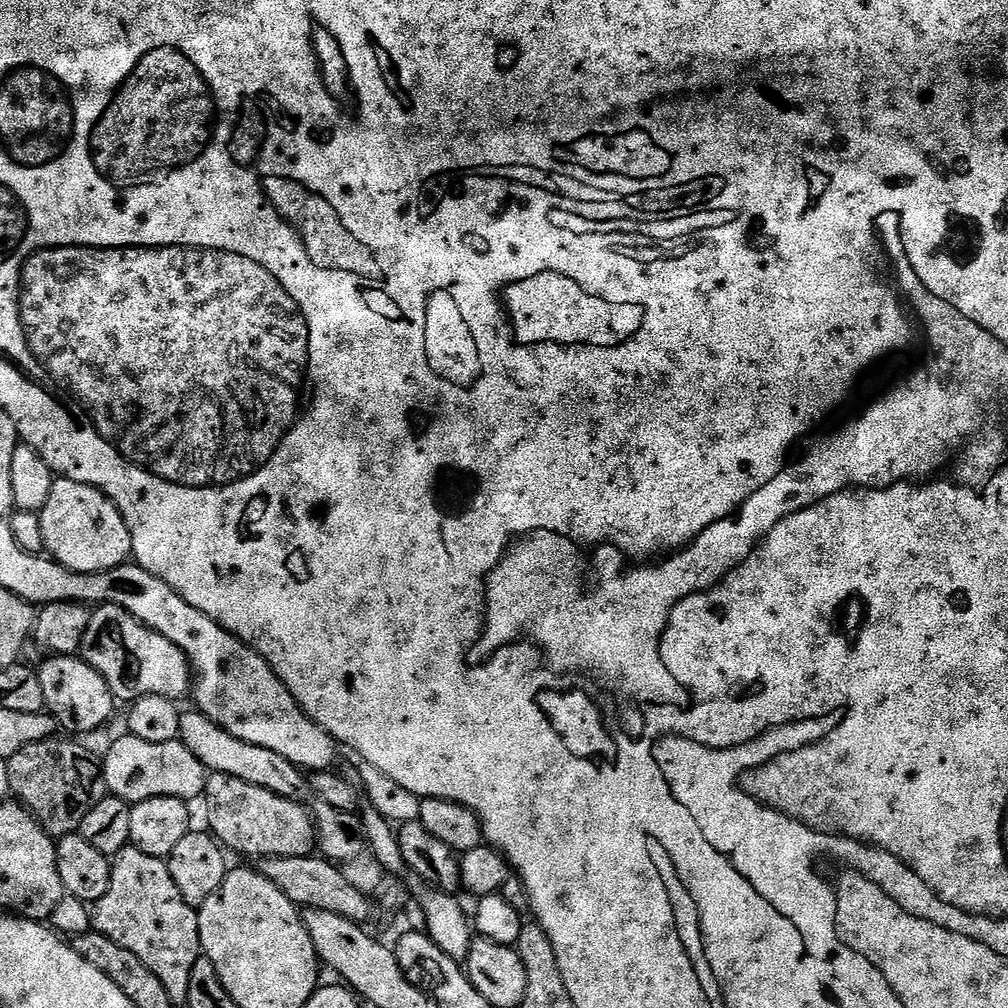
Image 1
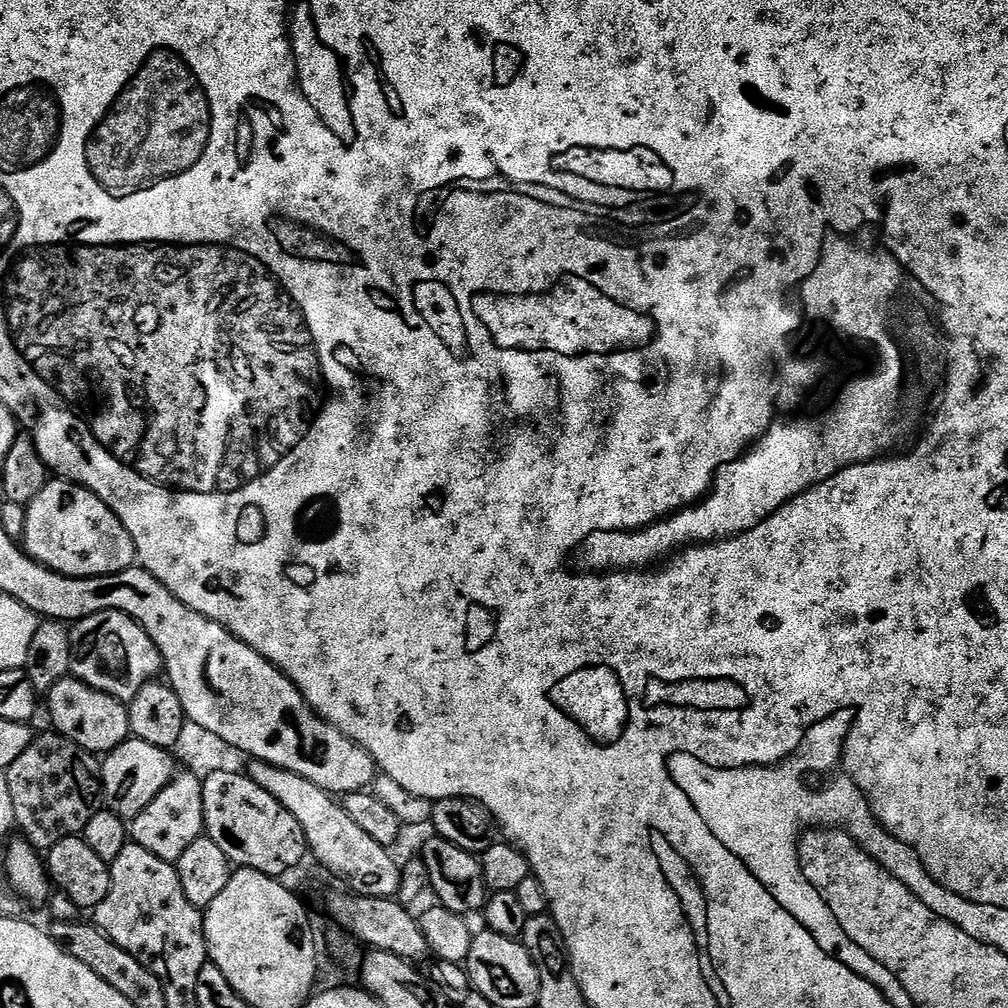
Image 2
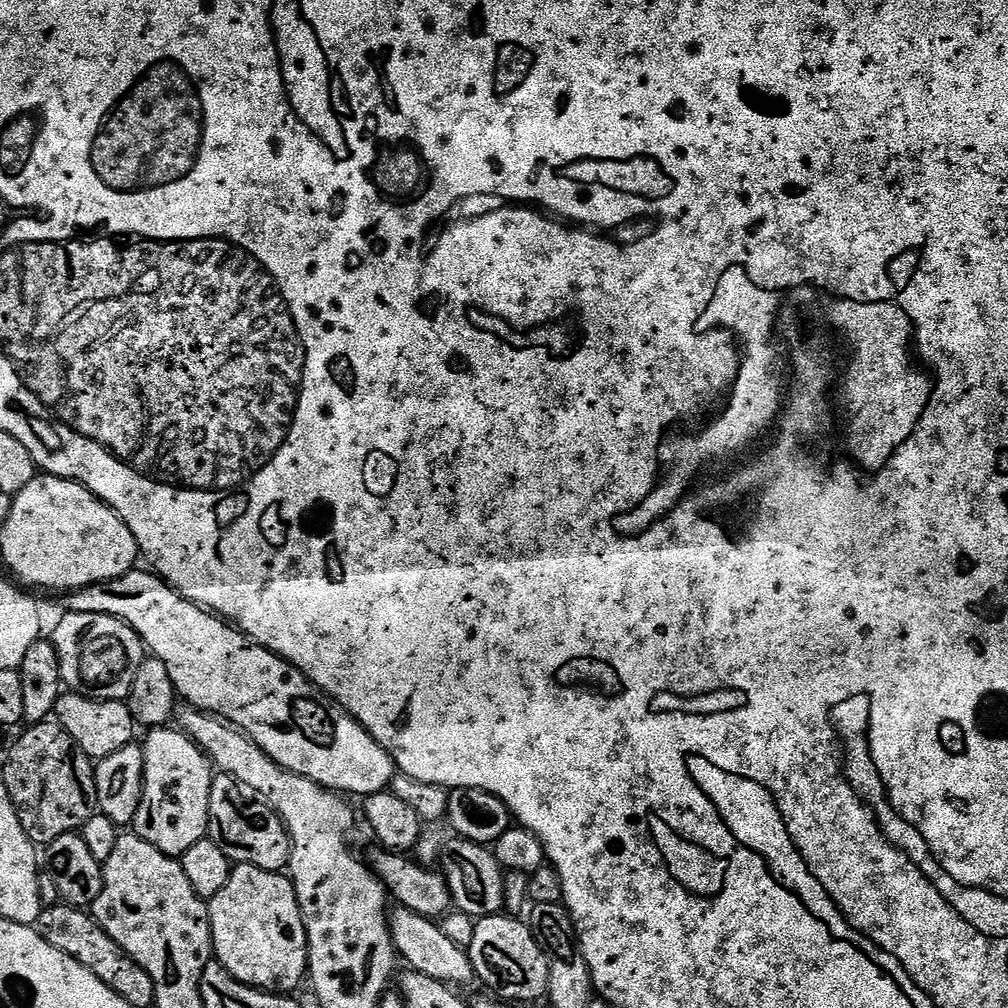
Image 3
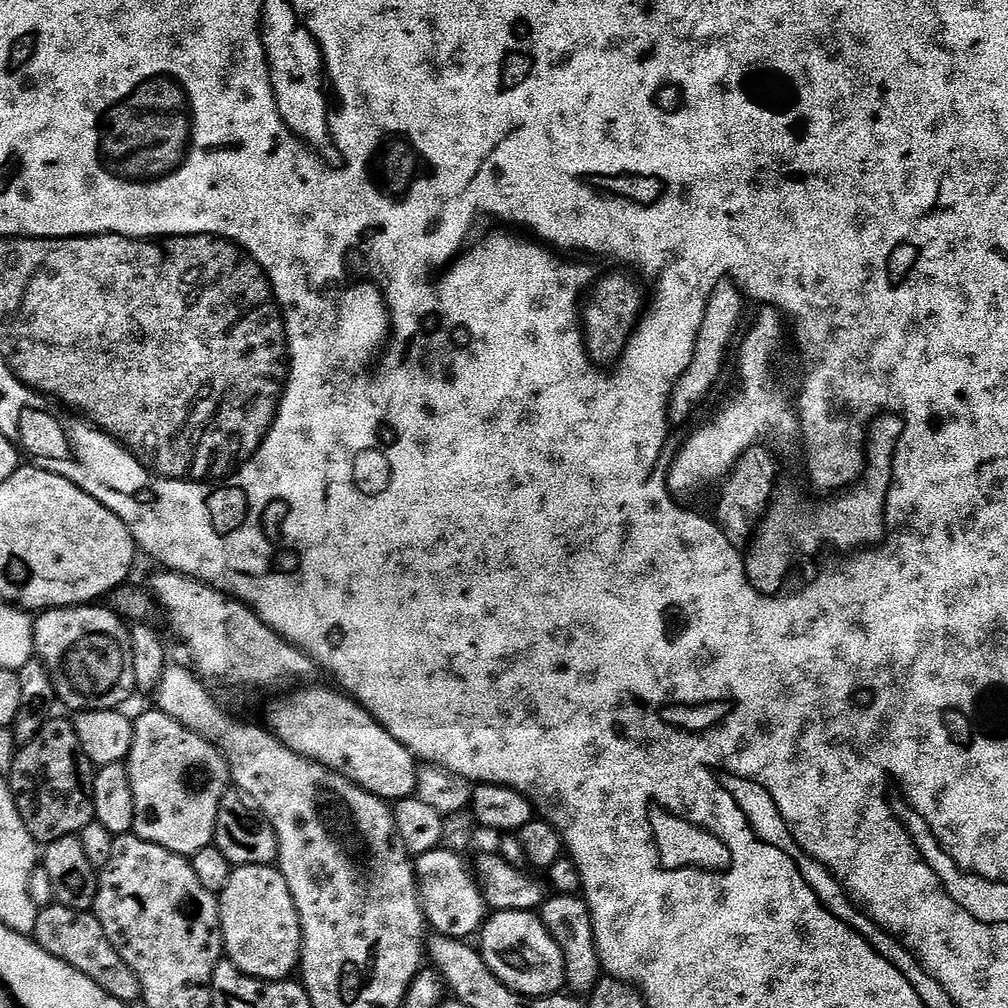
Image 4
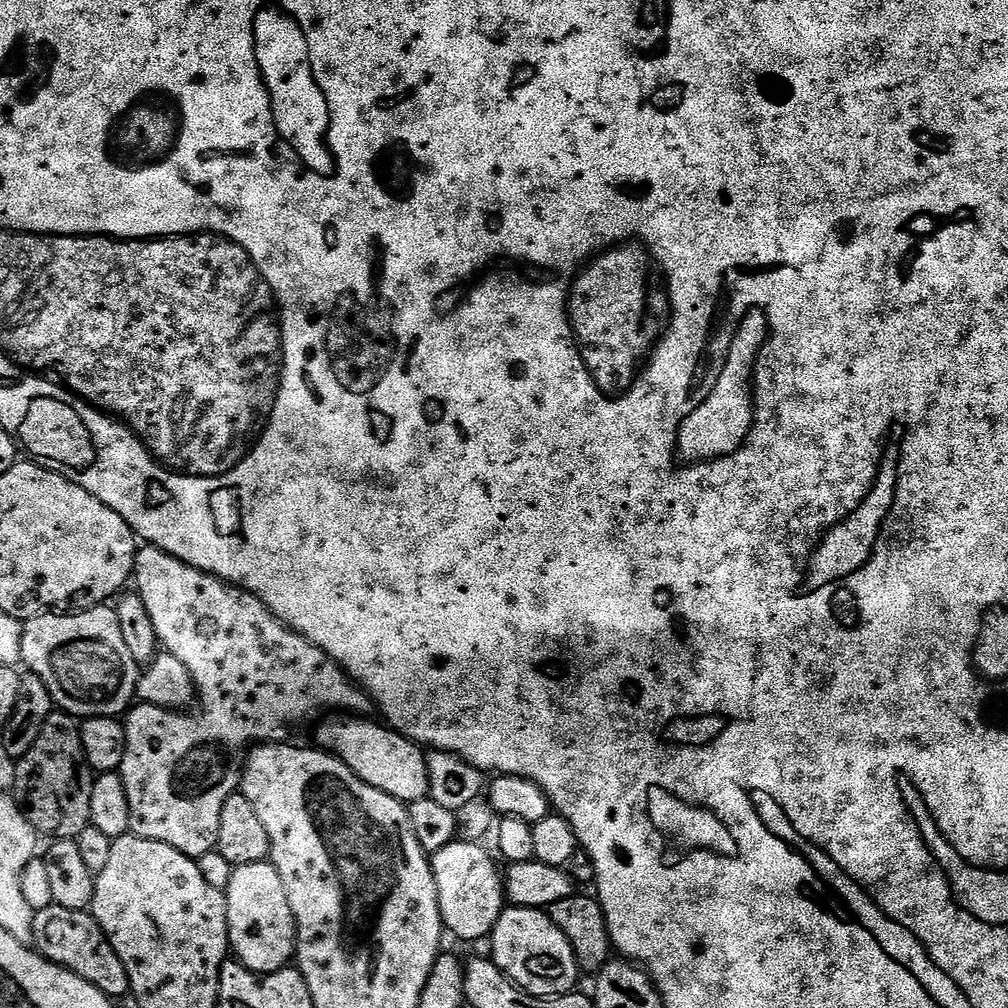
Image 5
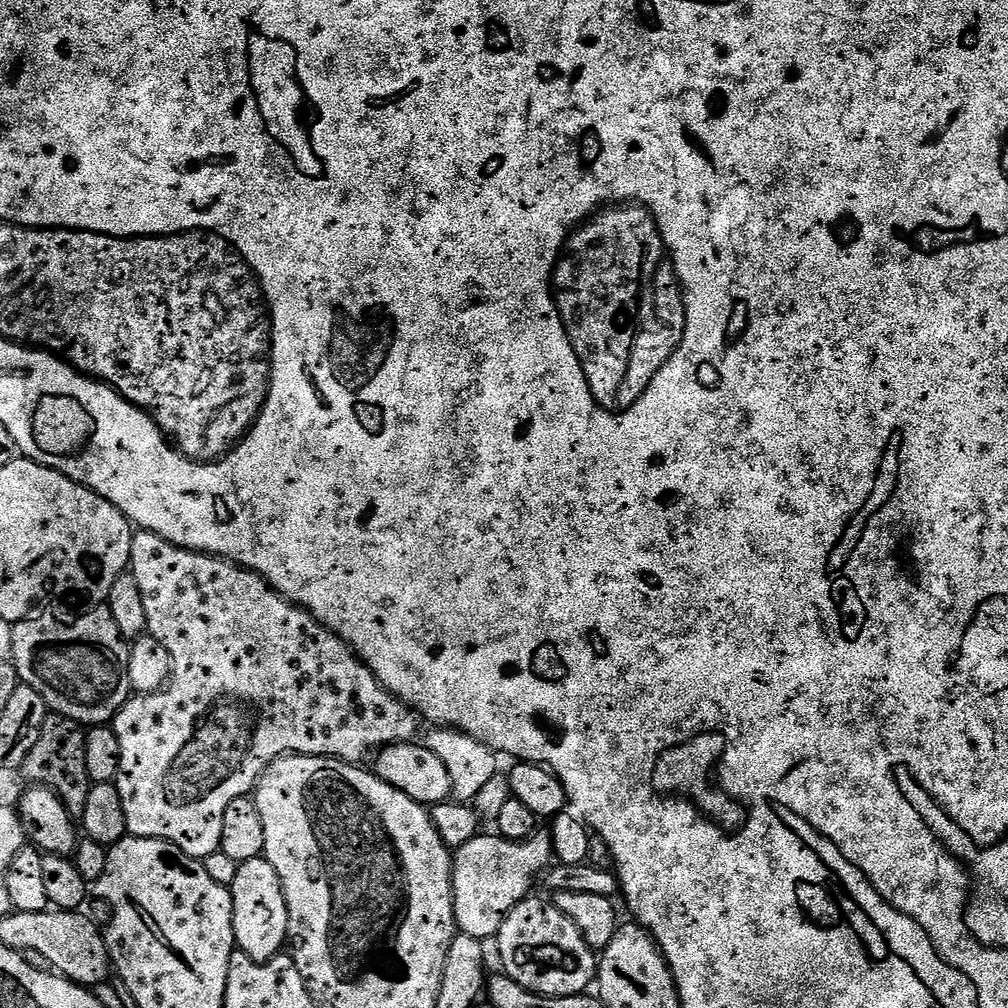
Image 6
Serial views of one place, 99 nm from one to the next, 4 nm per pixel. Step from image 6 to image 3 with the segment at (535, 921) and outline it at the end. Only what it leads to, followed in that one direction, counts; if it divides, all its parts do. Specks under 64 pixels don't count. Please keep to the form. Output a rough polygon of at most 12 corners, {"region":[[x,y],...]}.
{"region":[[479,917],[466,951],[493,997],[547,997],[548,955],[531,927]]}

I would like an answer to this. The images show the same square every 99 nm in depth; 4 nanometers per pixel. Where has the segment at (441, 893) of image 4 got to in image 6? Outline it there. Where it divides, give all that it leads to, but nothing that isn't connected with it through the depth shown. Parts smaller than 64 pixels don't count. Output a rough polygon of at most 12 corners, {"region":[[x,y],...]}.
{"region":[[475,836],[455,849],[456,927],[488,942],[536,876],[552,838]]}

